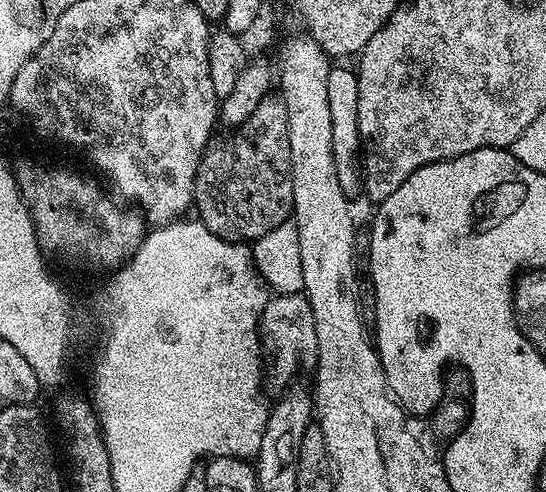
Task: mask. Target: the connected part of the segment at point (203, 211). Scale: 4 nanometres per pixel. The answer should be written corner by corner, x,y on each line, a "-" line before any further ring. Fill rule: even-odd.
267,97
259,101
259,109
247,117
238,127
221,139
206,147
205,156
195,177
193,186
193,207
196,218
215,237
223,237
228,243
248,244
290,222
293,213
293,170
291,169
291,141
287,129
287,109
280,98

